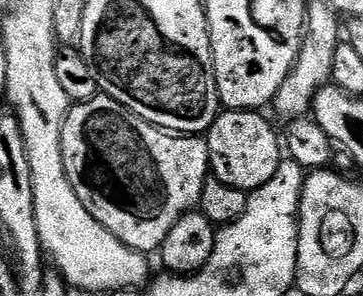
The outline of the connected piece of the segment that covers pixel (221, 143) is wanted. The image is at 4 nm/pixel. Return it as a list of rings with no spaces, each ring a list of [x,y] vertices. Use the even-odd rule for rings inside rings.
[[[222,109],[217,119],[211,124],[207,131],[209,143],[209,169],[212,177],[223,180],[223,184],[231,184],[231,188],[239,188],[246,192],[258,190],[279,168],[283,161],[283,142],[279,137],[279,130],[276,130],[267,119],[264,113],[255,110],[226,110]]]

